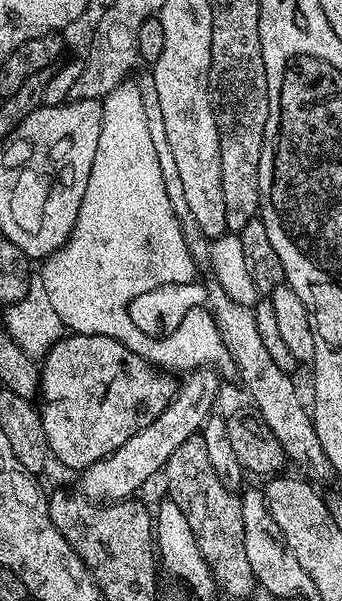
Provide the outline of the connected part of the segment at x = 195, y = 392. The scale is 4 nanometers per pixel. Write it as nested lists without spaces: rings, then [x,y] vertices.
[[[201,367],[191,370],[185,377],[184,381],[180,381],[177,391],[172,397],[172,401],[167,405],[166,411],[162,411],[162,415],[158,415],[158,419],[154,419],[154,423],[150,423],[146,427],[142,427],[142,431],[138,431],[134,435],[130,435],[130,439],[126,439],[126,443],[122,443],[122,447],[115,449],[113,453],[103,457],[100,461],[95,461],[87,469],[83,470],[79,488],[89,501],[97,503],[111,503],[114,501],[123,501],[131,498],[152,476],[159,474],[164,468],[164,464],[170,459],[170,455],[178,449],[179,444],[184,443],[186,439],[195,436],[202,428],[204,423],[211,416],[213,401],[220,387],[221,380],[219,374],[210,367]]]

